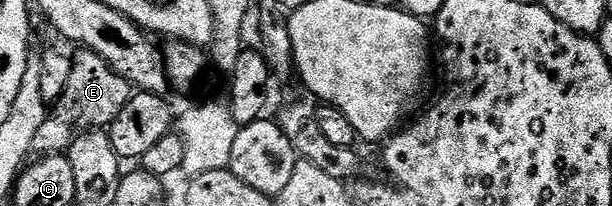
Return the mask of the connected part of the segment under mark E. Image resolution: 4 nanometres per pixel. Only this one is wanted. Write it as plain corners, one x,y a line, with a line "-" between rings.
84,50
74,51
71,59
73,69
71,78
67,78
67,90
57,103
52,105
51,111
46,115
43,127
39,134
35,134
33,152
38,157
56,156
64,153
71,146
71,142
83,132
90,130
105,130
119,118
123,106
135,95
135,89
128,80
123,79
99,54

